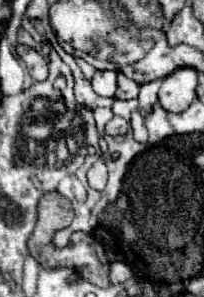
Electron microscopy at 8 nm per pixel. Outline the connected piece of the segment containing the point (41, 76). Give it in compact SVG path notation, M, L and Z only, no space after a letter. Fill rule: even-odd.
M18 44L16 52L22 58L22 62L26 64L28 72L30 72L30 76L34 80L38 80L38 82L46 80L46 76L48 76L48 64L46 64L46 60L42 58L42 54L38 50L34 50L30 46L24 46L24 44Z

